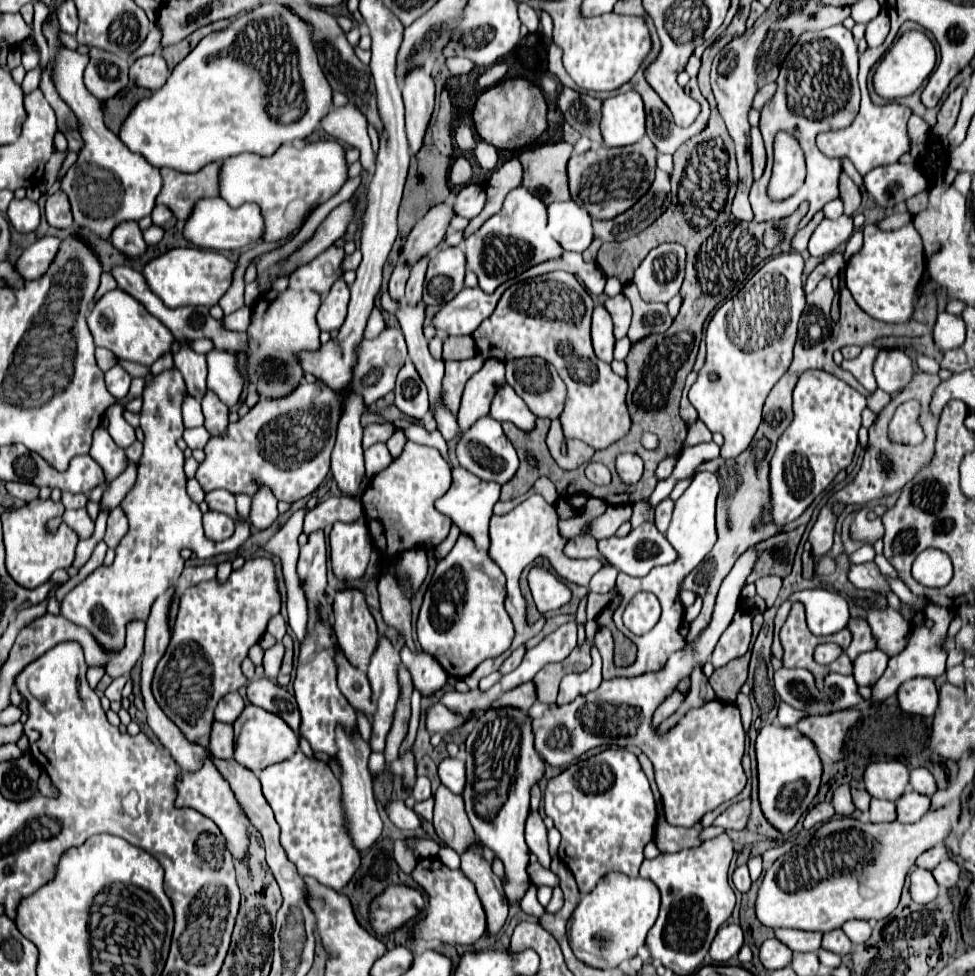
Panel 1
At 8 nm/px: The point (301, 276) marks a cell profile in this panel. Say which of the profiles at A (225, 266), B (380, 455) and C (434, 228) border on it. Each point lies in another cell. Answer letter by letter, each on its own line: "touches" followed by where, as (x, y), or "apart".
A: apart
B: apart
C: apart

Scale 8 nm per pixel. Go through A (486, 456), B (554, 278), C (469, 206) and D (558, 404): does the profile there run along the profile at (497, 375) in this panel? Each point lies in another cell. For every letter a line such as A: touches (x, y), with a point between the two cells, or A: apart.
A: touches (475, 422)
B: touches (472, 375)
C: apart
D: touches (505, 372)

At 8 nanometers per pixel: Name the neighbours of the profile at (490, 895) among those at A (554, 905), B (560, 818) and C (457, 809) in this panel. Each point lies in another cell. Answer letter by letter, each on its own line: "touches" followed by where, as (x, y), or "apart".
A: apart
B: apart
C: touches (469, 846)

